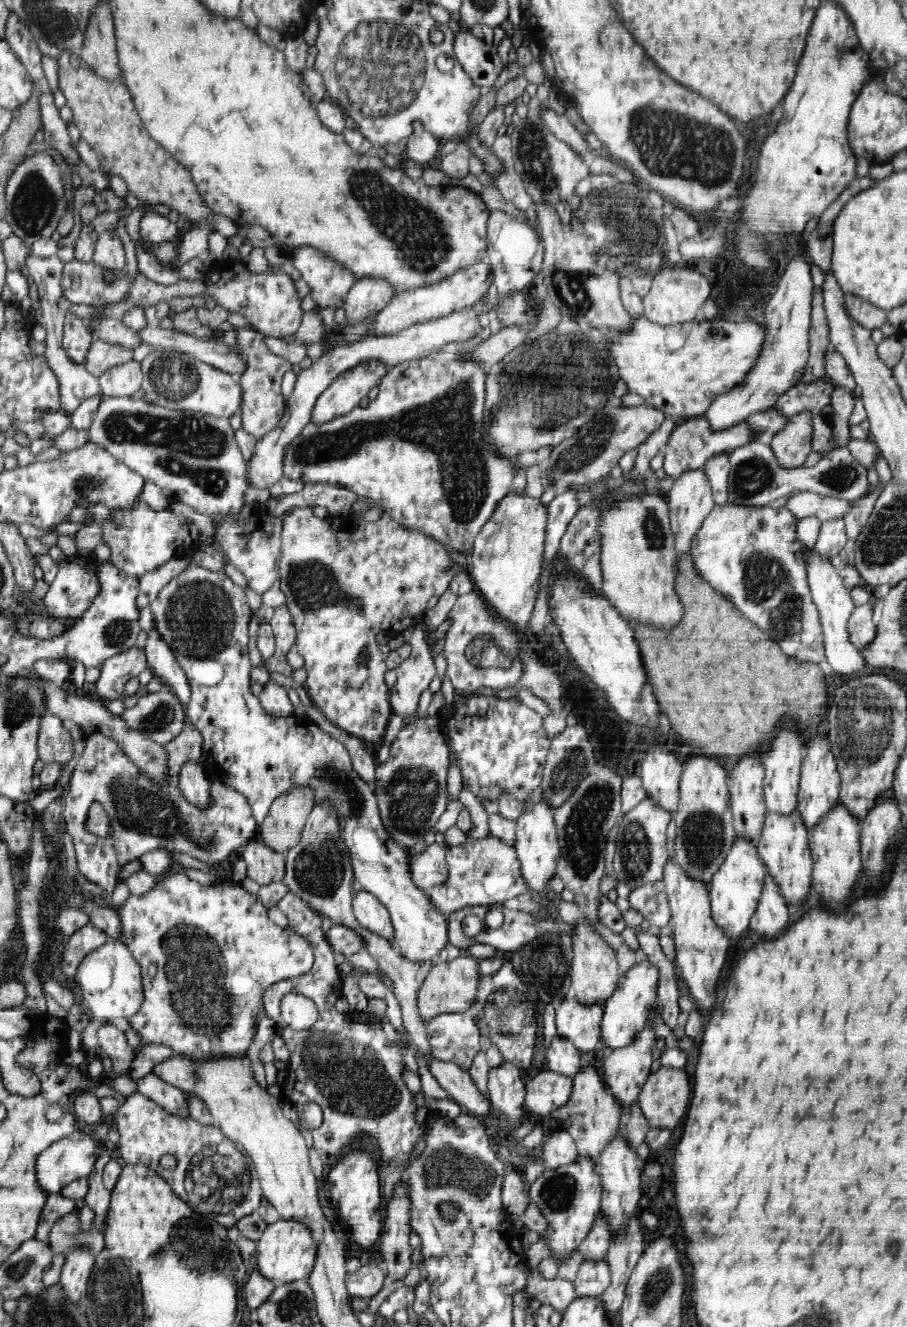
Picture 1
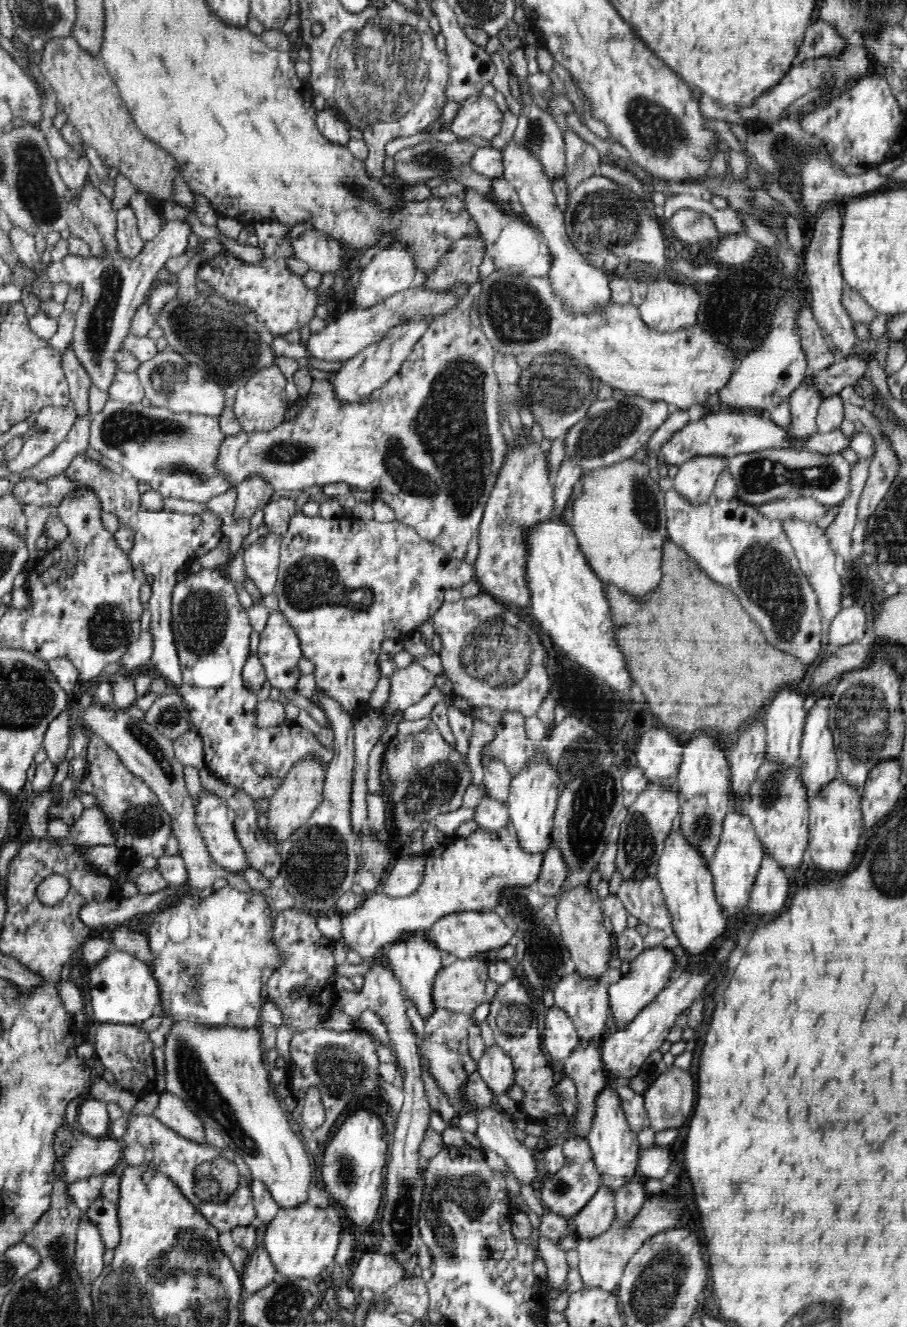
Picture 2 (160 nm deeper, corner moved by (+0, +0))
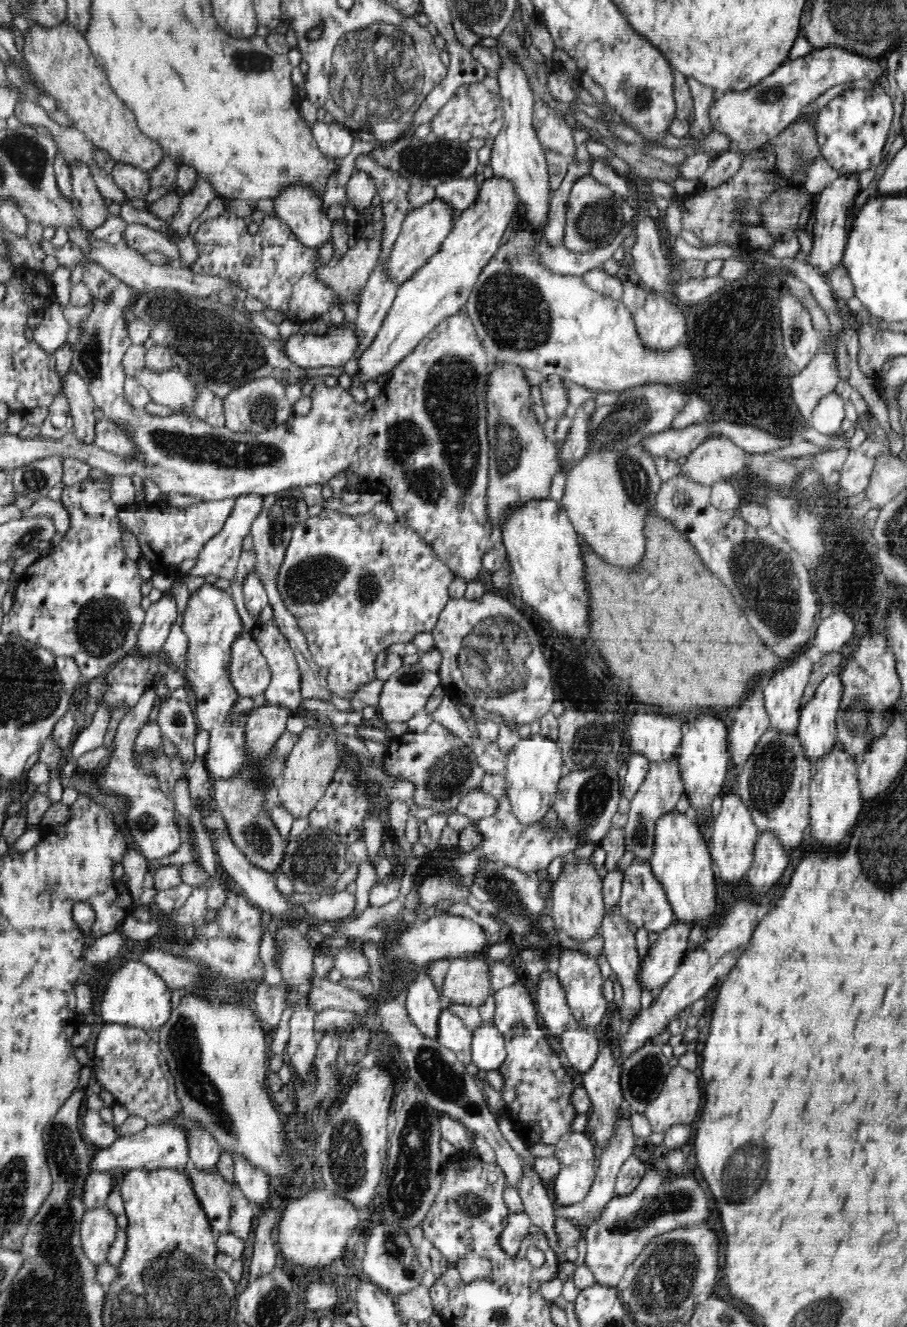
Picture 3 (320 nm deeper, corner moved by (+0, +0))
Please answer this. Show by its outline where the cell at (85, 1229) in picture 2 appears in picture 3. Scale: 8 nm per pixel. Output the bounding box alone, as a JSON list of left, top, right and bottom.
[81,1207,116,1266]

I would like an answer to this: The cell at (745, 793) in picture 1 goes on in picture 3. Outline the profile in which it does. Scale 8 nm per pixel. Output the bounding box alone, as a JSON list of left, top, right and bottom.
[727,684,770,770]

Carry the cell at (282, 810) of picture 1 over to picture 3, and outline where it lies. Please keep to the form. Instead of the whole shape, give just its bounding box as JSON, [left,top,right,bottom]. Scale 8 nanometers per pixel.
[276,728,338,818]

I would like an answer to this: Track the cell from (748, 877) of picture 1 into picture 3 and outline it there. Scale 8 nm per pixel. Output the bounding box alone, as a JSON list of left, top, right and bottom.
[710,792,759,882]

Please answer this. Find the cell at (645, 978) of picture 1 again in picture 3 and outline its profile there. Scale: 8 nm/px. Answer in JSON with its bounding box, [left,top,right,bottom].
[637,923,692,991]

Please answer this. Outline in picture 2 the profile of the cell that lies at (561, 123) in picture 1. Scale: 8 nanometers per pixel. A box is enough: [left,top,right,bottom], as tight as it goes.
[563,130,601,196]

